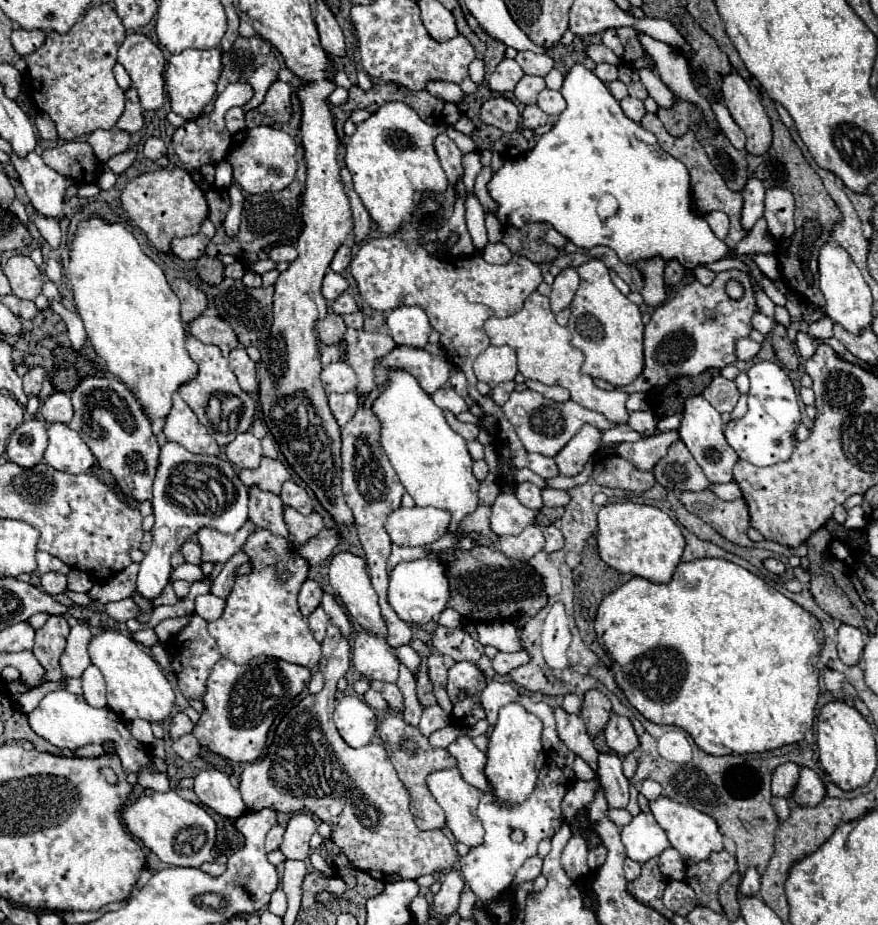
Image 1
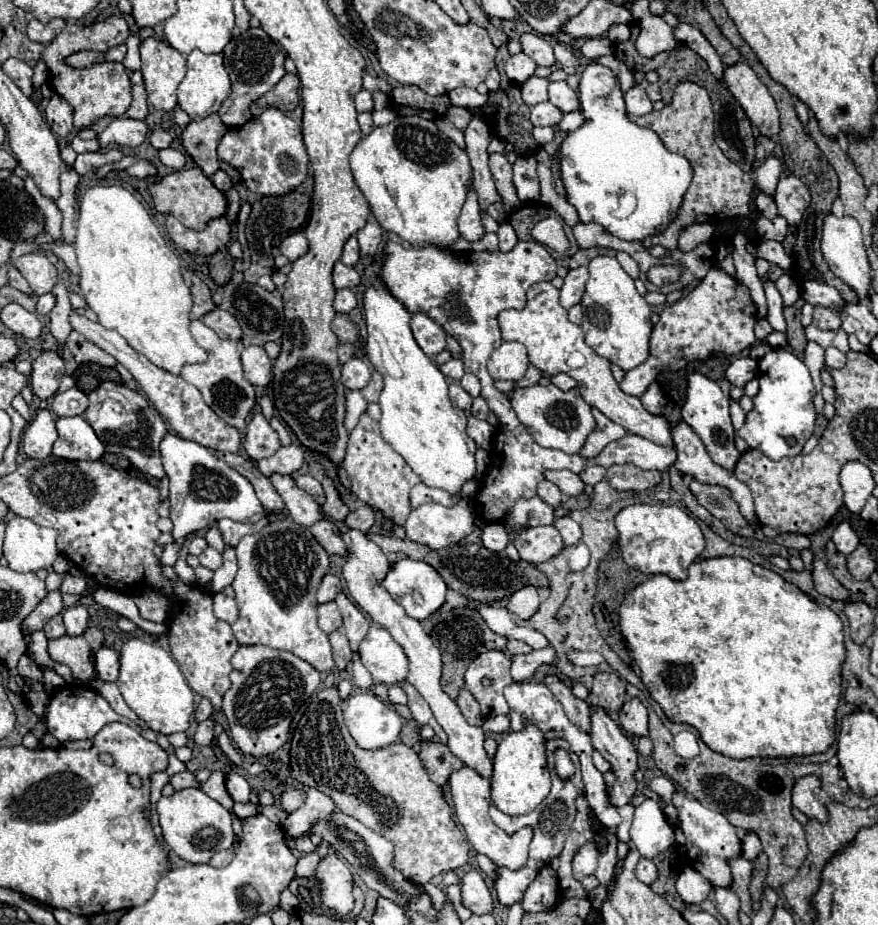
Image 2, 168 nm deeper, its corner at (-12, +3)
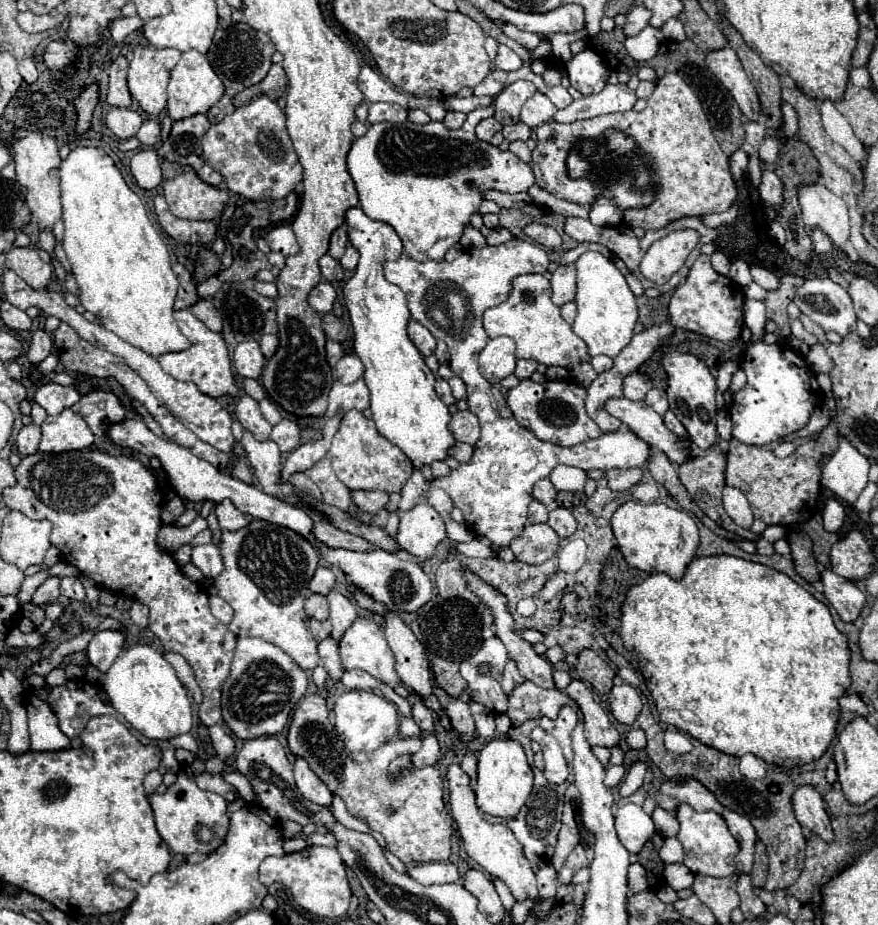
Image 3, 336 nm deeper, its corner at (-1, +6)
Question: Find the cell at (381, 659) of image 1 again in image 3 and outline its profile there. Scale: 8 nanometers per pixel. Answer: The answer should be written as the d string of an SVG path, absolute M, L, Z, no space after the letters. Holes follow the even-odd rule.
M357 617L355 623L345 631L345 635L339 641L339 655L341 655L341 663L343 663L345 671L363 669L363 671L367 671L375 679L387 683L393 689L401 685L401 679L397 675L397 671L395 671L395 657L391 655L391 649L387 647L387 641L385 641L383 625L379 621L375 621L375 619Z

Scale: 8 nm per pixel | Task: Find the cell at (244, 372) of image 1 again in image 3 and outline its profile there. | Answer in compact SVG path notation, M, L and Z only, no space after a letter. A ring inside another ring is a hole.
M257 341L239 343L233 351L233 367L241 377L259 379L263 367L265 367L265 357L259 349L259 343Z

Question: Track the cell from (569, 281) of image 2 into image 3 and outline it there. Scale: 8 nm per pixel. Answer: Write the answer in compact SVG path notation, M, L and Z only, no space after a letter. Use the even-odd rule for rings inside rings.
M559 265L551 275L553 287L553 303L565 305L575 299L575 267L573 265Z

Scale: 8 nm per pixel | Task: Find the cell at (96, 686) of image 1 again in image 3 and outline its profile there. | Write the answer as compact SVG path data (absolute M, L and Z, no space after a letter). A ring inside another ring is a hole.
M123 627L117 631L115 629L97 631L87 647L89 663L101 671L107 671L113 665L113 661L117 659L117 655L123 651L123 647L125 647L125 629Z

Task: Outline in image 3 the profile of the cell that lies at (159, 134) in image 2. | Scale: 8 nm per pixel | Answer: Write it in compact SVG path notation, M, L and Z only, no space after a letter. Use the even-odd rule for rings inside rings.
M149 119L149 121L145 121L145 123L141 125L141 129L139 129L139 133L137 133L137 139L141 141L143 147L155 147L157 141L159 141L159 135L161 135L161 125L159 125L159 121Z

